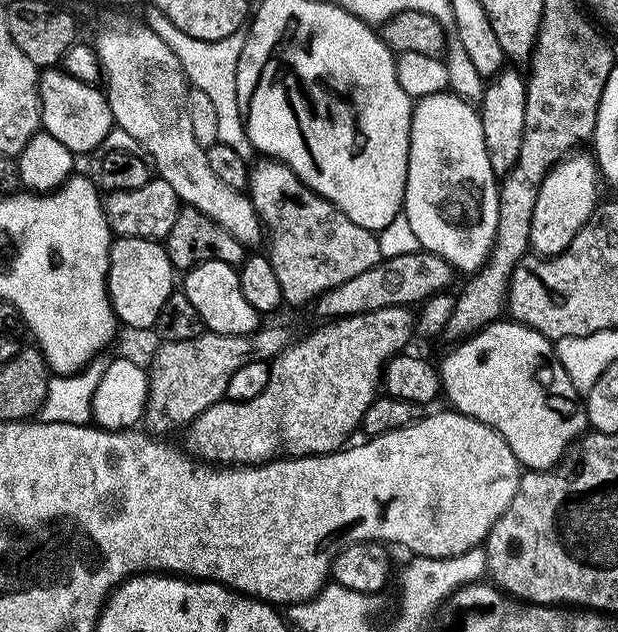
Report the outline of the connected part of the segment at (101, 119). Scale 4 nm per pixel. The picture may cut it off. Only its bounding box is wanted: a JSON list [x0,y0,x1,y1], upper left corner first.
[38,68,115,156]

